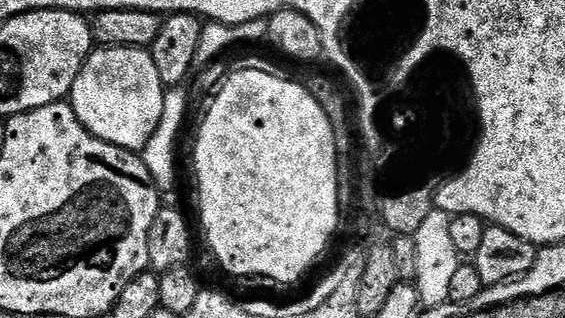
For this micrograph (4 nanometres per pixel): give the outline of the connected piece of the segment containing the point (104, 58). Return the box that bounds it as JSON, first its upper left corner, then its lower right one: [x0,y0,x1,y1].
[70,48,166,150]

